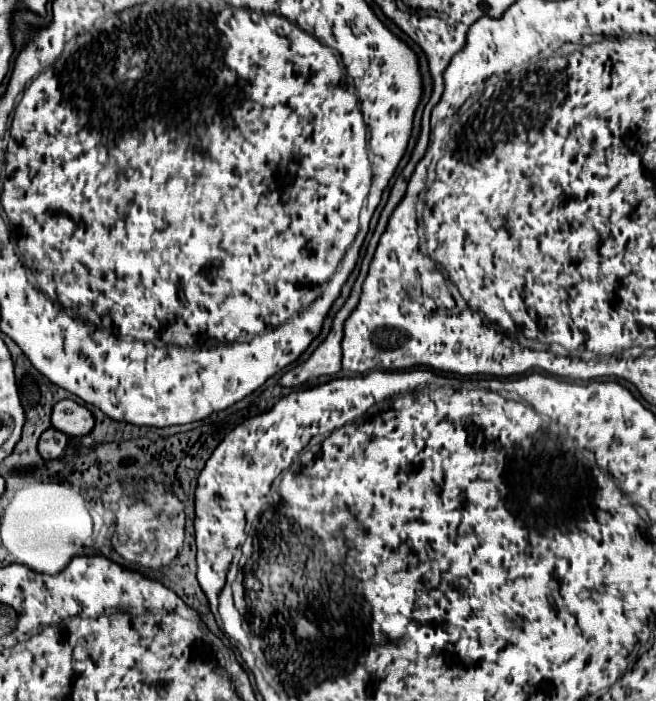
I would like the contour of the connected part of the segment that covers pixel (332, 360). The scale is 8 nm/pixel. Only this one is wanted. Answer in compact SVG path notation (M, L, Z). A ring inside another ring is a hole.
M349 301L343 305L343 309L333 319L333 327L331 327L329 337L315 349L315 353L307 361L295 365L291 371L287 371L281 377L283 387L297 387L309 379L317 379L321 375L335 375L341 371L343 323L351 315L355 305L357 305L355 301Z

